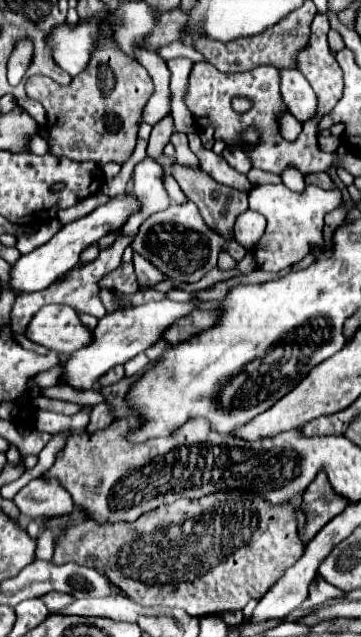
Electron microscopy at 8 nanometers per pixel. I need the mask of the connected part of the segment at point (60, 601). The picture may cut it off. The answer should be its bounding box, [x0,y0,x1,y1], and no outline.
[42,593,76,613]

